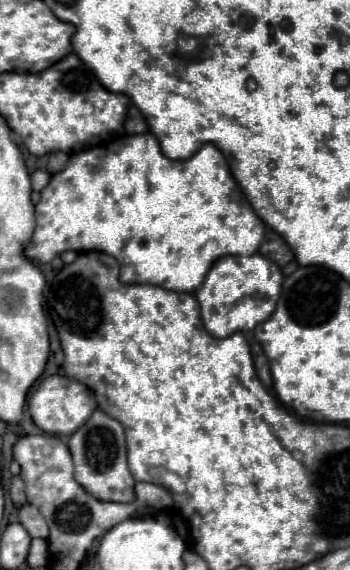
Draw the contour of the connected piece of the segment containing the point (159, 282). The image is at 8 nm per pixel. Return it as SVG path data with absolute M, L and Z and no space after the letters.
M151 132L145 134L137 134L137 136L125 136L119 138L115 142L111 142L109 146L105 146L103 150L93 152L93 148L87 148L83 152L77 152L69 158L67 166L51 176L51 182L41 190L41 200L35 206L35 218L37 218L37 228L33 232L31 244L25 248L25 256L33 262L51 262L55 258L55 254L61 254L65 250L75 250L75 252L89 252L89 250L99 250L99 252L107 252L111 256L115 256L121 264L121 282L125 284L153 284L153 286L161 286L165 290L173 290L173 292L195 292L201 282L205 280L211 264L221 258L221 256L251 256L259 250L259 244L263 240L265 234L265 224L257 218L257 214L253 212L253 208L249 206L249 202L245 200L243 192L239 190L239 186L235 184L227 160L225 156L219 152L217 146L213 144L205 144L195 156L191 156L189 160L169 160L167 156L161 154L159 142Z

